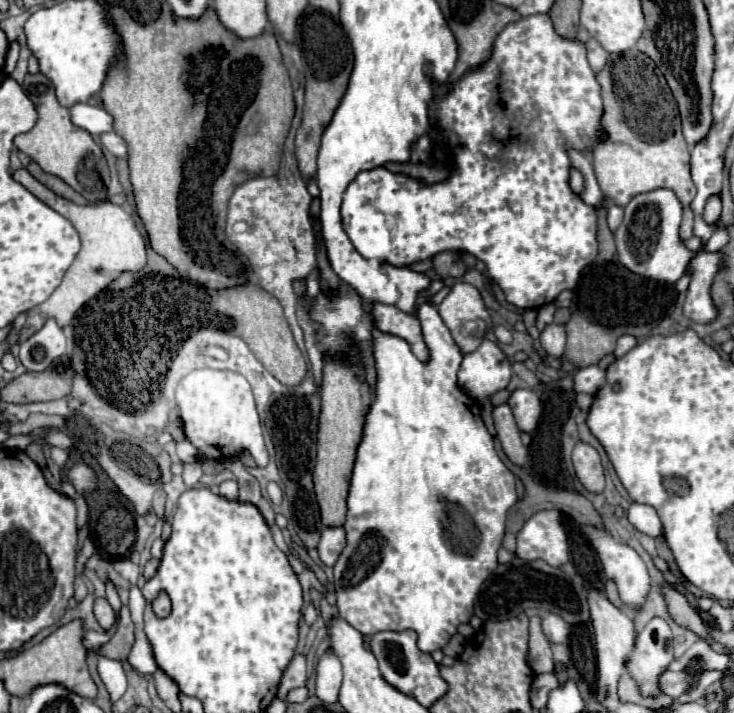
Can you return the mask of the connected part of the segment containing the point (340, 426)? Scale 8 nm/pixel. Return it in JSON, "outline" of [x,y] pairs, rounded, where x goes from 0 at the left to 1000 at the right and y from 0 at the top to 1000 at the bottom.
{"outline":[[[482,496],[482,511],[471,508],[444,508],[441,530],[439,530],[439,578],[433,597],[433,642],[431,642],[431,668],[428,687],[439,721],[439,735],[444,738],[466,738],[471,727],[471,698],[477,684],[477,668],[485,645],[485,631],[493,617],[493,600],[499,581],[507,567],[507,553],[496,536],[493,511],[488,508],[488,496]]]}

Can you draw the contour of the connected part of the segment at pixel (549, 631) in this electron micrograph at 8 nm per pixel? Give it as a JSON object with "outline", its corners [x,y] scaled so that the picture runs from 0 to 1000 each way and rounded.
{"outline":[[[744,858],[738,864],[738,884],[741,884],[744,895],[755,903],[771,903],[774,900],[777,878],[763,864],[755,864],[752,858]]]}

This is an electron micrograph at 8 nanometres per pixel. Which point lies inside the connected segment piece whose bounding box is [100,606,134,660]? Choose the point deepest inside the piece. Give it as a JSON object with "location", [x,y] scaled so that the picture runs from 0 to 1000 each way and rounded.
{"location":[162,906]}

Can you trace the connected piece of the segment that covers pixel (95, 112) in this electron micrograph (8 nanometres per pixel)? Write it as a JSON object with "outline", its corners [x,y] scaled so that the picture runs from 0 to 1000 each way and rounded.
{"outline":[[[101,146],[93,151],[95,154],[95,168],[101,177],[120,182],[123,188],[139,188],[139,185],[153,185],[153,163],[131,149],[131,146]]]}

